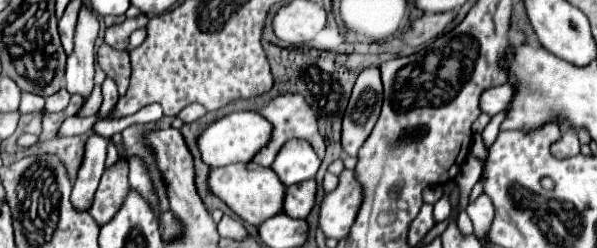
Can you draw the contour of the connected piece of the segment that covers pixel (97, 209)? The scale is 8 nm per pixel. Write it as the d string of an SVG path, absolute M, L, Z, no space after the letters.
M122 159L114 167L106 169L100 181L100 187L94 195L94 203L90 207L90 215L98 225L104 225L114 217L114 213L122 207L128 185L128 161Z

